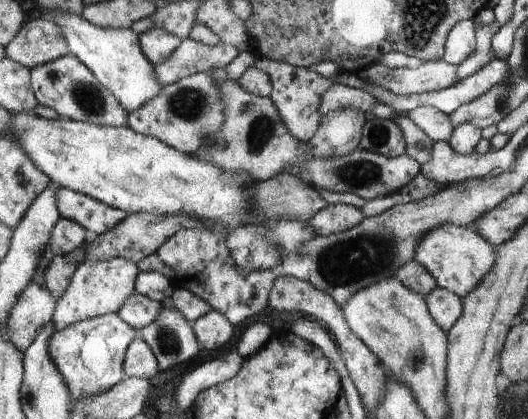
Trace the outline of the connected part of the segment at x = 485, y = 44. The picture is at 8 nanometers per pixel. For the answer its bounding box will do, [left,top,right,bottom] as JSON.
[455,21,499,81]

